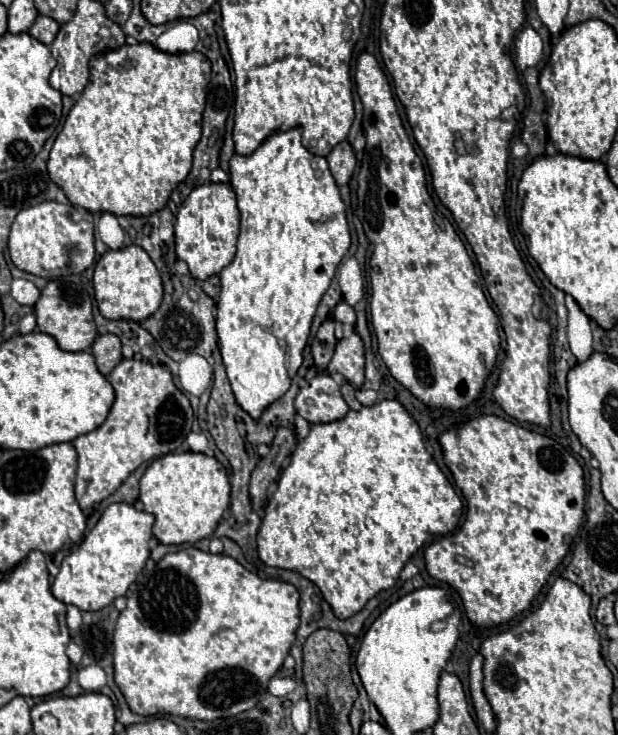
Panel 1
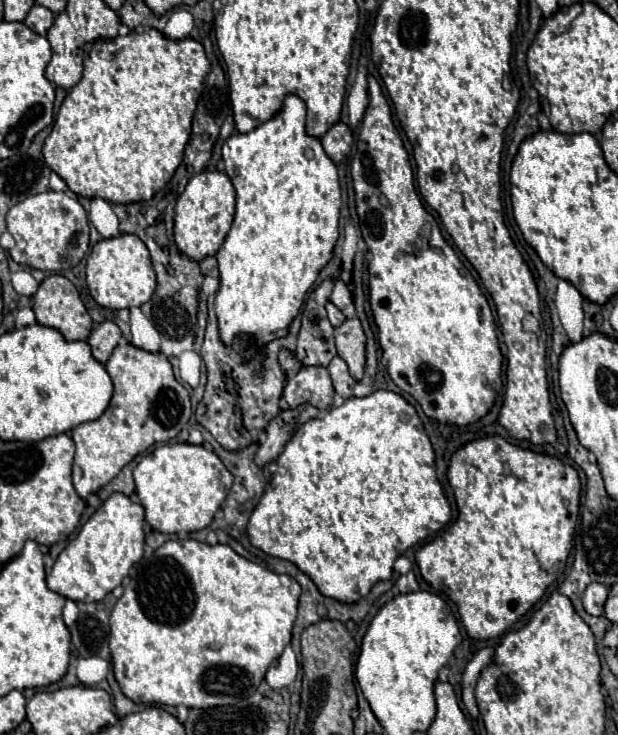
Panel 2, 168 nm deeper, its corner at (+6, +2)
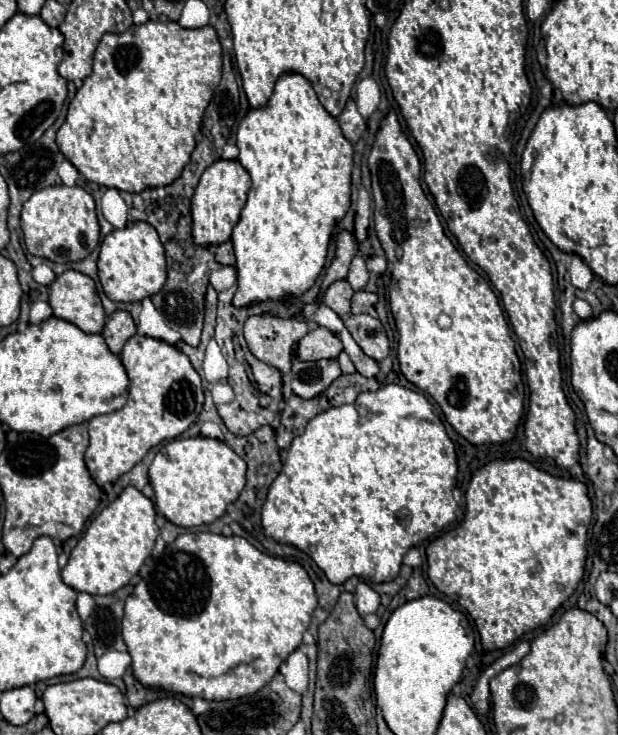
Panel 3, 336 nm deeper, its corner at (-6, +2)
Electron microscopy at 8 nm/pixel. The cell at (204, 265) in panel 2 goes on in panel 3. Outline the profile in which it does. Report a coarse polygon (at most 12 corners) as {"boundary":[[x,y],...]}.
{"boundary":[[232,242],[214,248],[216,260],[224,266],[234,266]]}

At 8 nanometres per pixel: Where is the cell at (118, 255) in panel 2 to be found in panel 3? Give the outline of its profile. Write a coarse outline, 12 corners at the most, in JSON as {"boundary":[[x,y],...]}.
{"boundary":[[148,222],[112,230],[98,278],[110,300],[140,302],[166,282]]}

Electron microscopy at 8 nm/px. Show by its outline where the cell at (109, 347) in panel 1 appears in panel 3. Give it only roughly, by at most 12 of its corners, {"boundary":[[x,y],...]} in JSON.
{"boundary":[[116,310],[102,330],[106,344],[120,354],[136,334],[130,312]]}

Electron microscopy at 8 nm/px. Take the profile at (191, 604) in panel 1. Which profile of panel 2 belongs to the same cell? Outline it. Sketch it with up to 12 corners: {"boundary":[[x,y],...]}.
{"boundary":[[170,540],[110,614],[136,704],[230,706],[300,584]]}

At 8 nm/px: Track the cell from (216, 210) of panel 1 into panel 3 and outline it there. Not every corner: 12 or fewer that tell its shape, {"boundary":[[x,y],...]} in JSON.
{"boundary":[[216,160],[192,196],[196,244],[232,236],[250,190],[238,160]]}

